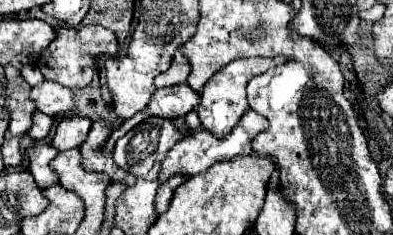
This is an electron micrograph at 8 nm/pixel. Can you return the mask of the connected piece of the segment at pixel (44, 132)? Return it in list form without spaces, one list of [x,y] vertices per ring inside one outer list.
[[[36,111],[36,113],[34,113],[34,125],[32,125],[32,129],[28,131],[28,135],[30,135],[32,139],[36,139],[36,141],[38,141],[38,139],[48,137],[50,129],[52,129],[52,119],[50,119],[48,115],[44,115],[44,113]]]

